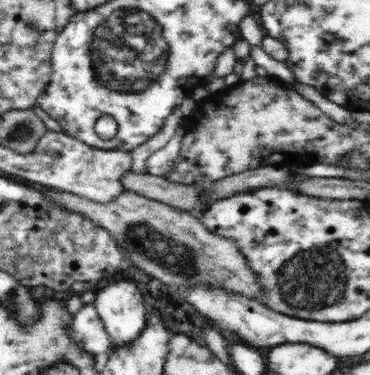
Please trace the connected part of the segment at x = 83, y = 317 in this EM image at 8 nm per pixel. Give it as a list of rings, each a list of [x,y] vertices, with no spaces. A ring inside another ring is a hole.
[[[93,303],[83,305],[78,314],[72,318],[72,336],[80,340],[79,349],[92,353],[96,358],[105,358],[112,349],[109,334]]]

